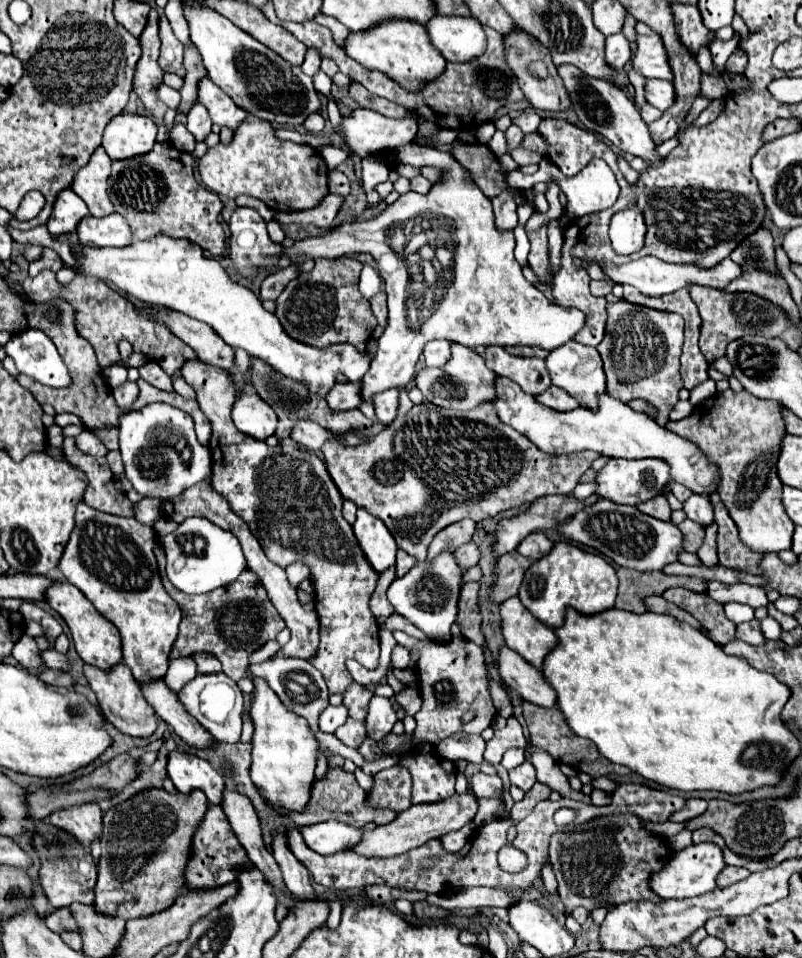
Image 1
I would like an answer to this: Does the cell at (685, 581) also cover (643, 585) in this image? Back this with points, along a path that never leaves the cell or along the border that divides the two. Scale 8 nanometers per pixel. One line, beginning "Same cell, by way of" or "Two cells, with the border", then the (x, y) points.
Same cell, by way of (664, 582)

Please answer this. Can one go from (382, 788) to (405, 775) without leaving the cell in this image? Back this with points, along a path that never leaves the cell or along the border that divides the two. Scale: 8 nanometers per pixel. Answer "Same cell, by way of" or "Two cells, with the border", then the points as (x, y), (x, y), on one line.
Same cell, by way of (395, 784)

